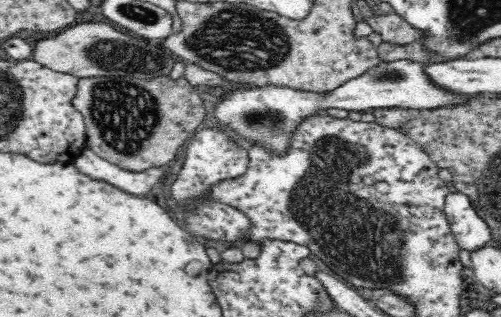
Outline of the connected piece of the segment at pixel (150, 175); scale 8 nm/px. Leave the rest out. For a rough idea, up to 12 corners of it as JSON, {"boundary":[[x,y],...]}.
{"boundary":[[87,147],[73,161],[83,173],[131,195],[155,197],[169,171],[127,171]]}

